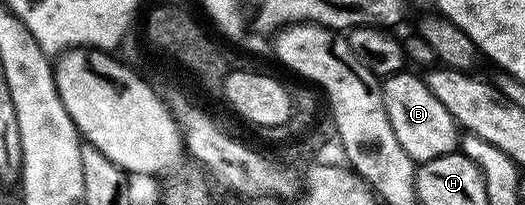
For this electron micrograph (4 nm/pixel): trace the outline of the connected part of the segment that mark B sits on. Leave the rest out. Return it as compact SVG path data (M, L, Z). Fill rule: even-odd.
M401 71L383 78L382 81L382 99L386 103L386 115L390 115L390 127L394 127L394 135L398 143L402 143L402 151L410 155L414 162L429 161L438 159L438 155L455 153L458 149L458 126L456 120L442 107L442 102L430 92L430 87L426 87L423 76Z

